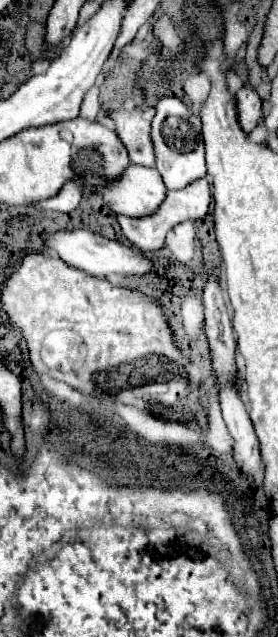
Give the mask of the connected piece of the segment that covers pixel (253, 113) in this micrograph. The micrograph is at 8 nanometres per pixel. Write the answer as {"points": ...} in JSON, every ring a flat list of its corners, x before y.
{"points":[[244,87,236,93,236,111,238,111,238,123,240,127,250,133,258,119,262,117,262,99,258,97,256,91]]}

